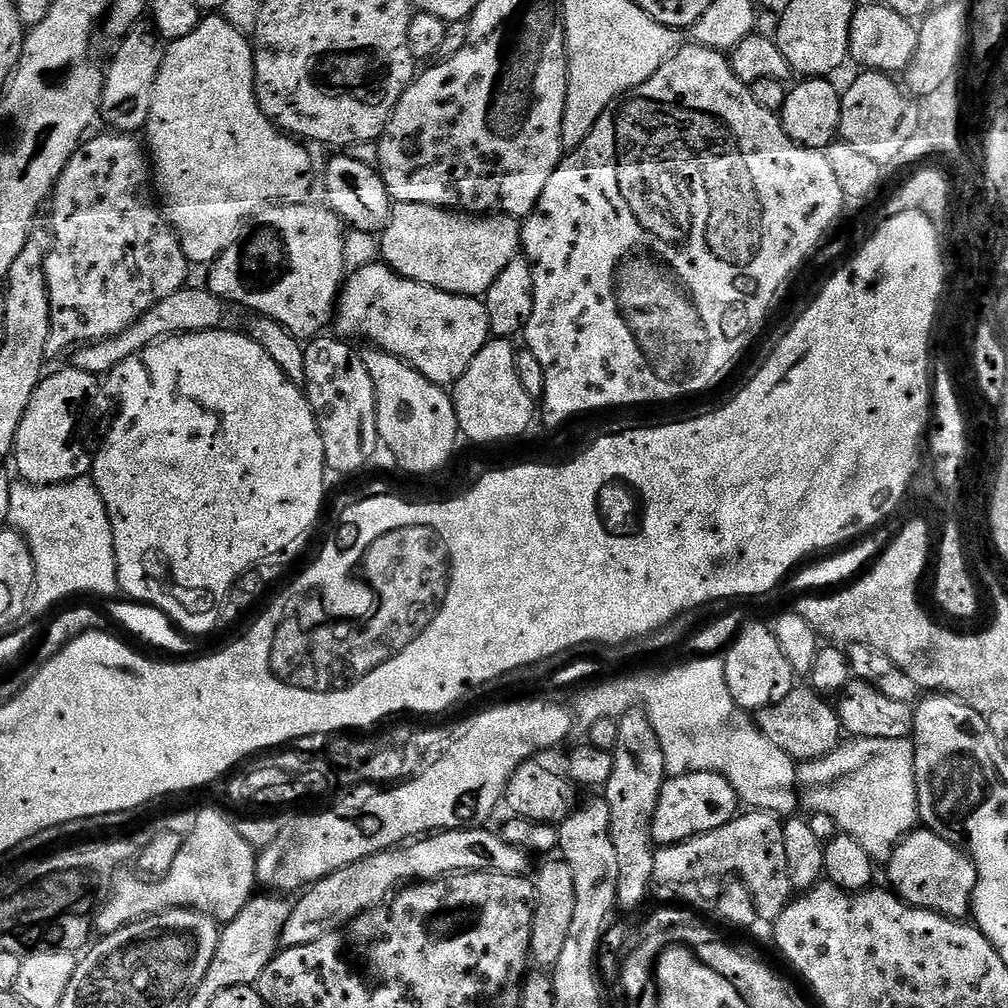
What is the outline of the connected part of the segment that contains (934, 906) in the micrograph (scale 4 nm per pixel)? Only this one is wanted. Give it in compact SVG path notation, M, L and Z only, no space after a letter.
M913 830L896 845L891 860L887 861L891 891L913 908L941 912L953 920L963 921L972 907L976 885L976 867L968 853L955 848L938 834L927 830Z

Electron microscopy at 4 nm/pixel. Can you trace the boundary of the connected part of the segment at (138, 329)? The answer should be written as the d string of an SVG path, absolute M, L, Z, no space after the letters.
M186 286L170 294L170 298L158 302L149 312L139 316L129 328L124 328L118 335L77 347L71 353L71 356L73 355L70 360L71 367L88 372L94 377L104 378L107 372L108 375L115 373L116 367L126 362L126 358L136 356L142 350L149 348L151 344L165 340L168 336L178 336L181 332L209 332L212 328L221 327L225 323L223 321L225 301L208 291L207 287L192 287Z

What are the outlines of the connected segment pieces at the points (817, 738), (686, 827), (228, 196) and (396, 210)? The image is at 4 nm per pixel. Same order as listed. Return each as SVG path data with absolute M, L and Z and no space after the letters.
M796 686L782 701L761 709L755 722L764 739L797 762L820 760L834 751L842 740L837 709L819 692L813 692L808 686Z
M687 772L681 776L668 776L661 786L660 801L653 818L652 838L657 845L681 844L695 836L718 830L736 819L741 811L740 795L730 786L730 782L717 772Z
M208 14L201 19L200 25L195 30L186 34L186 38L173 40L165 47L162 70L158 70L158 78L154 82L150 118L146 125L146 133L148 132L146 152L150 157L150 171L154 177L154 188L159 196L158 203L164 213L164 219L175 228L182 250L186 254L189 265L192 266L196 264L211 266L230 245L236 243L245 223L251 220L261 208L278 203L303 204L311 197L308 195L312 192L314 175L307 147L299 139L281 132L256 101L256 63L252 57L253 51L253 41L245 33L239 32L223 14Z
M393 203L388 224L379 237L379 255L383 263L393 268L400 276L410 278L414 282L422 282L434 286L438 290L453 292L455 296L483 297L490 286L510 266L510 262L521 251L520 230L522 224L515 216L484 214L473 218L459 210L435 208L425 204Z

